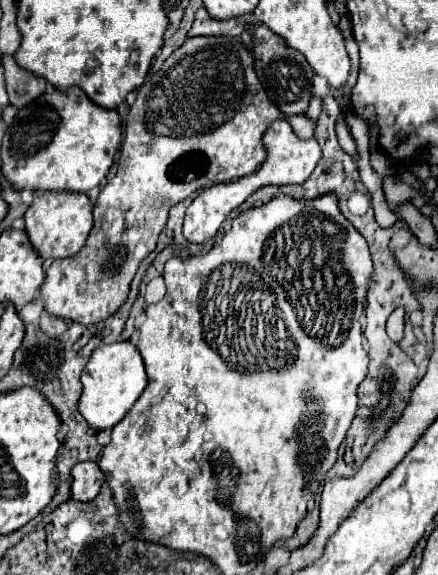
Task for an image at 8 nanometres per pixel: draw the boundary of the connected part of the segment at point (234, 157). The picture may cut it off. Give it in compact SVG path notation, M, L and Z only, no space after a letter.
M188 38L184 46L170 54L164 66L154 76L148 76L140 86L138 100L132 104L126 120L126 136L116 176L102 188L94 204L94 228L88 242L78 254L58 258L46 270L46 280L40 288L44 308L56 318L84 326L94 326L112 316L114 310L126 302L130 282L140 262L154 250L158 234L166 224L168 210L200 188L218 182L232 182L240 176L252 174L266 160L266 146L262 138L266 128L278 118L282 118L282 114L278 114L262 90L254 72L254 58L240 38Z

